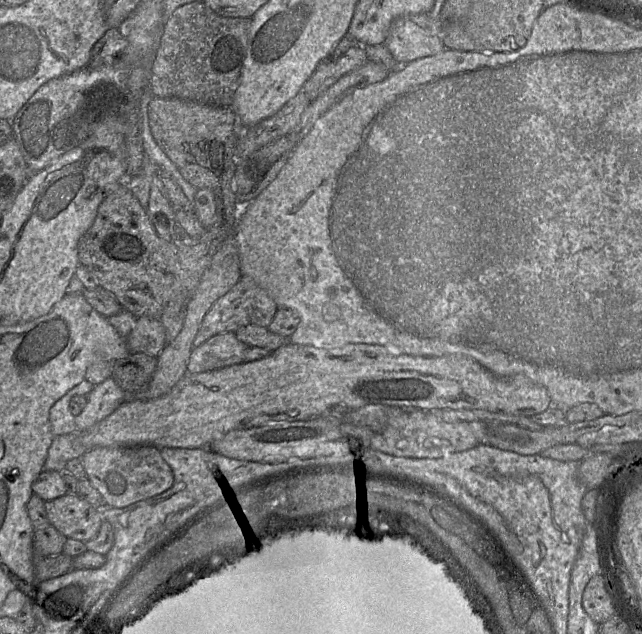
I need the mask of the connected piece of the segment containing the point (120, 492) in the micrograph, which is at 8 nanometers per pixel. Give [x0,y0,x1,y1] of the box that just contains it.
[81,445,174,508]

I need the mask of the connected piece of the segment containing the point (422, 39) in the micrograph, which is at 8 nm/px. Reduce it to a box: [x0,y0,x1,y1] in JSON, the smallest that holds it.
[384,16,446,66]

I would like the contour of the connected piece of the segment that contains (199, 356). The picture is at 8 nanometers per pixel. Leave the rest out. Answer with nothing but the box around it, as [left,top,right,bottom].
[187,332,248,374]

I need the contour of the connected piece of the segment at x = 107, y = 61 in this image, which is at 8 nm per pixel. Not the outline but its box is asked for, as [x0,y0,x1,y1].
[90,28,127,68]

